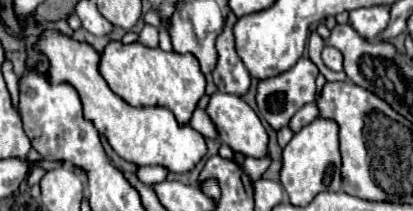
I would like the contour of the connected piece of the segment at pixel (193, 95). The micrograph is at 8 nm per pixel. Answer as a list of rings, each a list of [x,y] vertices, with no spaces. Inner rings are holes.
[[[110,41],[100,53],[100,75],[106,79],[108,87],[122,97],[132,107],[166,107],[170,109],[178,123],[184,125],[190,121],[192,111],[196,109],[198,99],[204,95],[206,79],[198,67],[198,61],[192,55],[166,53],[162,49],[150,49],[142,43],[122,43]]]

